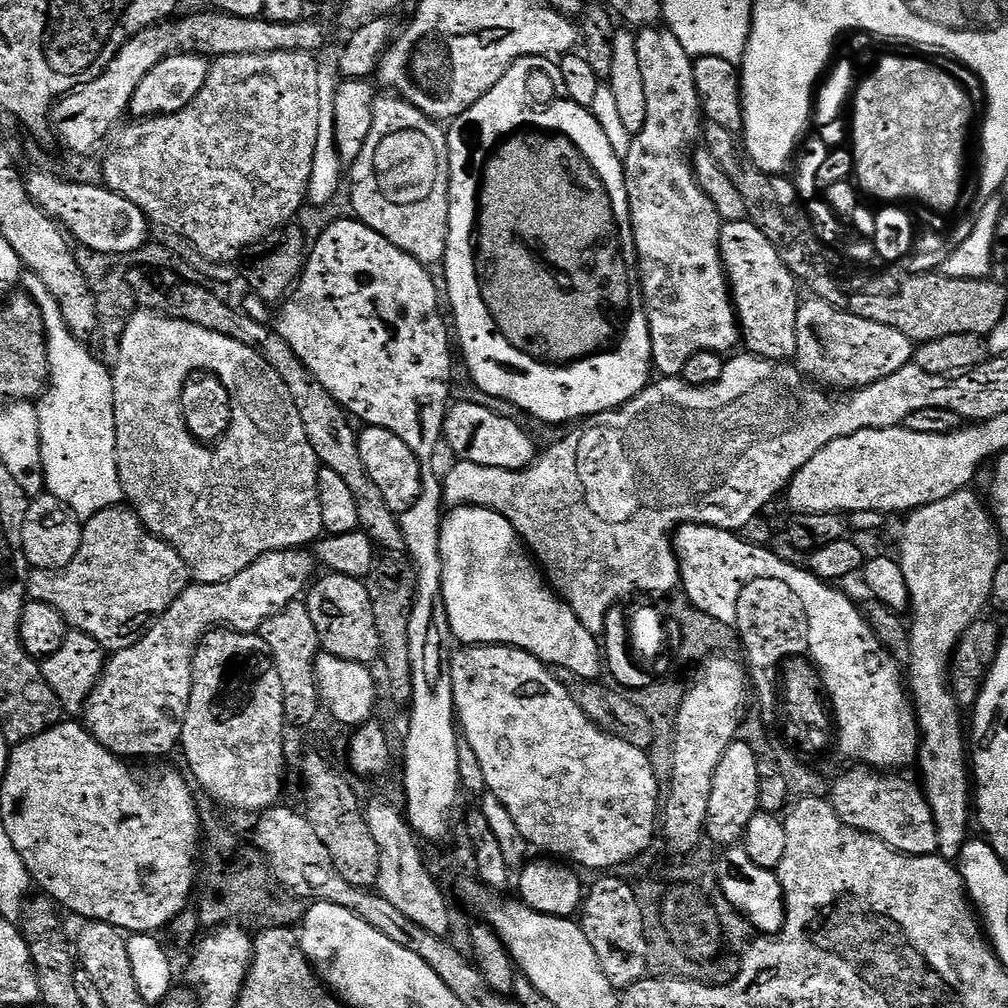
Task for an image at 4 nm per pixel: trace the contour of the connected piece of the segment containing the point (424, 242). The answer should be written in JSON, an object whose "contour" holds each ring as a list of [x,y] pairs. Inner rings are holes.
{"contour":[[[395,94],[377,95],[370,138],[350,166],[355,219],[426,266],[439,265],[448,245],[448,133],[431,116]]]}

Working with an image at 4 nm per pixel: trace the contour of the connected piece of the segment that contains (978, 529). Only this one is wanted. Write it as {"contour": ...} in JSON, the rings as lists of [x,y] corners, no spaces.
{"contour":[[[972,490],[955,492],[954,494],[950,494],[950,498],[942,498],[938,502],[917,508],[907,513],[905,520],[908,521],[905,522],[904,533],[900,536],[900,553],[898,553],[898,559],[902,574],[906,578],[906,590],[908,591],[908,599],[910,601],[910,613],[912,612],[912,620],[910,618],[912,659],[906,664],[906,672],[907,675],[908,672],[912,675],[912,684],[910,680],[910,699],[914,705],[916,723],[920,734],[918,769],[920,768],[921,778],[919,777],[919,779],[922,781],[924,797],[928,799],[928,805],[934,814],[934,822],[938,826],[939,855],[943,856],[946,860],[955,861],[957,857],[959,857],[964,844],[970,839],[970,833],[968,833],[970,822],[964,818],[964,784],[970,780],[970,764],[966,759],[966,728],[965,725],[964,728],[960,725],[961,709],[956,703],[956,693],[953,692],[950,683],[950,661],[955,653],[957,644],[960,643],[962,634],[966,634],[966,630],[970,630],[970,626],[974,621],[981,619],[983,612],[980,611],[982,611],[984,607],[985,609],[989,607],[991,587],[994,586],[994,574],[997,573],[1000,564],[1006,560],[1006,554],[1004,554],[1005,541],[1000,535],[999,528],[996,527],[996,522],[990,511],[989,505],[985,503],[985,501],[983,504],[983,502],[972,493]]]}

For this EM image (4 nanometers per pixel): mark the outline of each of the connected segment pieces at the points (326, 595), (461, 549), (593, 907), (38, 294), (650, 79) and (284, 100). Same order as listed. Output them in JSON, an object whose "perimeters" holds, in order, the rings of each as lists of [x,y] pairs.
{"perimeters":[[[[324,574],[318,580],[307,589],[306,603],[310,610],[310,619],[314,621],[314,630],[318,630],[321,649],[359,664],[371,665],[372,660],[379,661],[381,650],[378,629],[365,581],[354,576],[335,574]]],[[[460,506],[455,510],[449,511],[443,517],[440,526],[440,557],[442,558],[442,594],[446,602],[446,614],[450,622],[450,630],[453,637],[461,645],[479,646],[482,644],[506,644],[510,648],[520,648],[524,652],[528,652],[534,658],[538,658],[543,664],[551,666],[553,669],[561,668],[568,672],[569,677],[575,678],[580,682],[592,682],[597,679],[596,676],[602,670],[602,644],[597,637],[590,634],[590,630],[586,630],[586,626],[582,626],[582,622],[578,622],[578,618],[574,614],[574,610],[570,610],[570,606],[566,601],[560,599],[555,592],[552,591],[543,571],[534,563],[533,557],[526,551],[525,545],[519,536],[516,535],[514,526],[506,518],[502,518],[502,514],[498,514],[489,508],[474,508],[471,506]]],[[[608,874],[605,880],[600,880],[592,889],[587,889],[582,900],[582,915],[578,923],[583,928],[586,938],[590,938],[590,946],[594,946],[594,954],[598,954],[598,962],[602,966],[602,974],[617,990],[629,988],[647,977],[647,952],[649,950],[649,936],[644,932],[643,911],[639,908],[637,889],[624,880],[619,880],[616,874]]],[[[31,274],[25,275],[22,280],[22,288],[38,306],[48,339],[48,387],[39,397],[36,409],[40,423],[44,486],[47,495],[61,500],[77,516],[87,518],[107,508],[115,508],[124,500],[116,457],[112,374],[107,367],[104,369],[92,357],[91,350],[87,348],[89,345],[85,341],[79,340],[70,330],[70,326],[66,326],[66,318],[62,318],[62,310],[54,298],[54,294],[50,294],[50,290],[46,290],[46,282],[42,282],[42,278]]],[[[664,26],[639,29],[636,32],[636,45],[643,89],[646,90],[646,122],[642,131],[633,135],[630,150],[622,158],[624,181],[630,206],[632,237],[639,261],[638,288],[648,315],[652,363],[655,371],[660,371],[661,377],[676,378],[683,373],[686,362],[690,362],[694,354],[735,353],[742,333],[728,287],[728,275],[724,273],[724,263],[720,257],[722,221],[708,195],[700,189],[690,163],[691,144],[702,136],[702,113],[698,86],[694,82],[693,57],[682,50],[682,42],[678,42],[678,38],[674,38],[674,34]]],[[[271,52],[270,54],[242,54],[241,56],[221,56],[209,67],[208,77],[202,86],[202,90],[194,98],[188,106],[176,113],[168,115],[153,116],[151,119],[141,119],[139,122],[133,123],[133,128],[128,128],[124,132],[124,137],[120,140],[120,145],[113,150],[109,156],[103,157],[103,172],[104,180],[103,187],[108,188],[111,192],[117,192],[122,198],[126,198],[130,202],[134,202],[134,206],[138,206],[145,212],[149,221],[153,225],[156,224],[160,228],[169,228],[176,236],[181,236],[184,240],[189,240],[202,255],[208,260],[213,260],[216,264],[228,264],[231,260],[236,260],[245,255],[246,250],[260,243],[267,236],[277,232],[278,229],[283,228],[286,224],[291,224],[297,219],[296,215],[300,212],[300,207],[305,207],[306,197],[308,195],[308,183],[310,182],[310,170],[314,166],[314,150],[318,146],[318,138],[320,137],[320,118],[322,109],[320,109],[320,64],[316,61],[317,57],[310,52]]]]}

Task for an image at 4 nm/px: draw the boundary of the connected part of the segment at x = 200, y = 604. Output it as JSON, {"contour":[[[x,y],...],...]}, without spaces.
{"contour":[[[307,551],[268,552],[226,582],[189,583],[188,588],[178,594],[175,602],[134,642],[134,646],[121,652],[113,652],[107,657],[104,672],[84,703],[82,713],[82,723],[93,738],[106,746],[106,750],[121,758],[127,757],[128,743],[131,740],[140,752],[168,752],[172,747],[175,749],[179,745],[182,726],[186,722],[190,706],[192,660],[196,657],[198,646],[204,641],[204,635],[213,630],[259,633],[261,626],[269,618],[281,612],[290,601],[297,599],[309,587],[313,579],[314,560],[309,553],[308,557],[304,552]]]}

